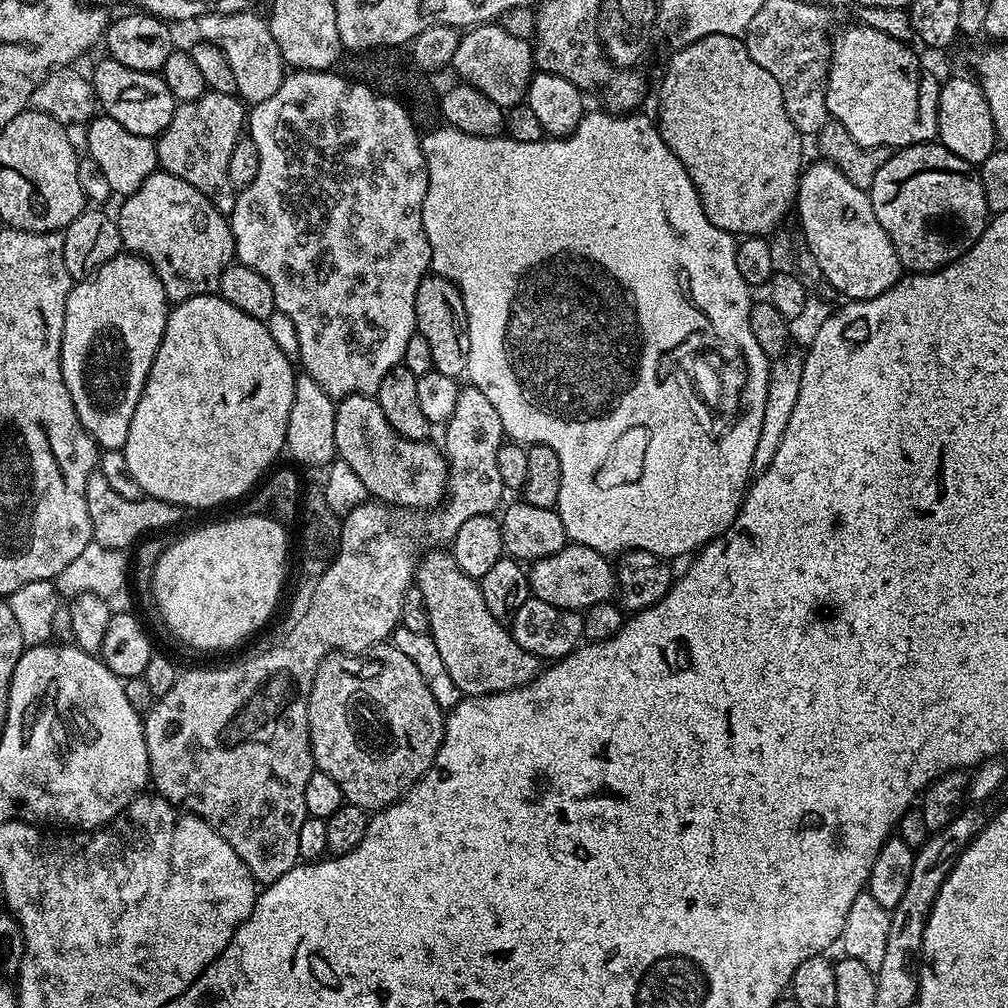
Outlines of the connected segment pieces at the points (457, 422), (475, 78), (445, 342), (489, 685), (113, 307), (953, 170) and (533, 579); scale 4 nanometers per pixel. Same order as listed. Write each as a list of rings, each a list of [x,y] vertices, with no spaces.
[[[471,386],[461,387],[458,406],[454,406],[454,414],[450,414],[442,432],[442,451],[444,459],[448,461],[448,482],[443,501],[423,515],[404,511],[404,534],[414,538],[428,535],[432,543],[429,545],[432,546],[444,546],[451,542],[462,527],[462,522],[479,516],[492,516],[495,508],[501,507],[500,499],[506,495],[504,483],[498,475],[498,450],[506,440],[502,418],[498,418],[498,410],[494,410],[490,398],[486,398],[482,390]]]
[[[496,22],[469,27],[458,42],[451,67],[463,83],[474,86],[490,102],[505,110],[513,108],[527,97],[528,83],[534,75],[534,48],[529,41],[513,38]]]
[[[429,274],[424,277],[423,282],[418,286],[418,294],[414,298],[414,314],[416,315],[416,331],[426,342],[430,342],[430,358],[435,371],[447,376],[463,377],[468,370],[468,359],[470,358],[470,330],[466,318],[466,306],[464,295],[459,288],[447,280],[445,276]]]
[[[428,550],[416,565],[414,586],[422,590],[422,599],[426,601],[426,610],[430,614],[428,632],[446,664],[451,678],[464,696],[489,696],[499,692],[508,692],[512,688],[520,688],[535,680],[542,671],[542,661],[539,656],[530,654],[514,642],[511,631],[490,610],[486,610],[486,598],[482,598],[479,583],[473,577],[467,576],[460,569],[458,562],[448,550]]]
[[[116,256],[106,262],[106,266],[99,268],[95,276],[73,283],[66,298],[66,318],[60,351],[62,378],[66,382],[66,390],[70,390],[70,398],[82,426],[101,449],[123,449],[130,434],[130,418],[134,418],[134,410],[144,393],[150,366],[158,354],[158,346],[166,330],[169,311],[170,301],[155,268],[139,256]]]
[[[939,142],[911,144],[909,148],[893,151],[892,156],[886,162],[886,166],[882,166],[882,170],[878,170],[878,174],[874,177],[874,182],[870,189],[870,195],[872,198],[872,205],[874,206],[874,215],[878,218],[878,222],[882,222],[882,230],[886,230],[886,234],[890,238],[890,242],[898,254],[901,265],[912,274],[939,272],[940,269],[944,268],[946,265],[955,264],[960,257],[965,256],[967,252],[972,249],[974,242],[978,242],[978,238],[982,238],[982,234],[986,230],[986,226],[990,219],[986,194],[984,193],[984,187],[980,181],[979,171],[977,171],[974,165],[970,162],[958,158],[958,154],[946,150],[944,145]]]
[[[565,543],[562,550],[535,561],[527,569],[531,595],[542,602],[550,602],[550,606],[573,610],[585,610],[596,603],[611,601],[618,585],[613,565],[610,560],[608,564],[608,560],[605,553],[590,546]]]

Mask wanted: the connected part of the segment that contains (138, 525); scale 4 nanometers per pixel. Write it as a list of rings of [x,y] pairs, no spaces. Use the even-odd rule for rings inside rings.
[[[99,470],[92,472],[86,482],[86,510],[90,510],[93,541],[104,547],[123,550],[130,549],[131,544],[147,532],[160,532],[163,528],[174,527],[182,515],[182,509],[178,504],[151,498],[122,498],[122,494],[114,494],[110,482],[102,478]]]

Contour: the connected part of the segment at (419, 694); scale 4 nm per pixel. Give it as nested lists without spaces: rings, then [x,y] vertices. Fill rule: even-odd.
[[[391,643],[378,644],[367,652],[331,652],[315,672],[308,699],[313,765],[338,782],[347,803],[365,810],[388,808],[436,763],[445,719],[445,709],[434,700],[422,674]]]

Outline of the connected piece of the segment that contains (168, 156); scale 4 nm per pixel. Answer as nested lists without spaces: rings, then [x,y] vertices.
[[[205,92],[197,100],[177,103],[170,126],[156,140],[158,165],[163,171],[190,182],[217,210],[230,214],[238,189],[230,182],[230,154],[246,132],[246,104],[236,94]]]

